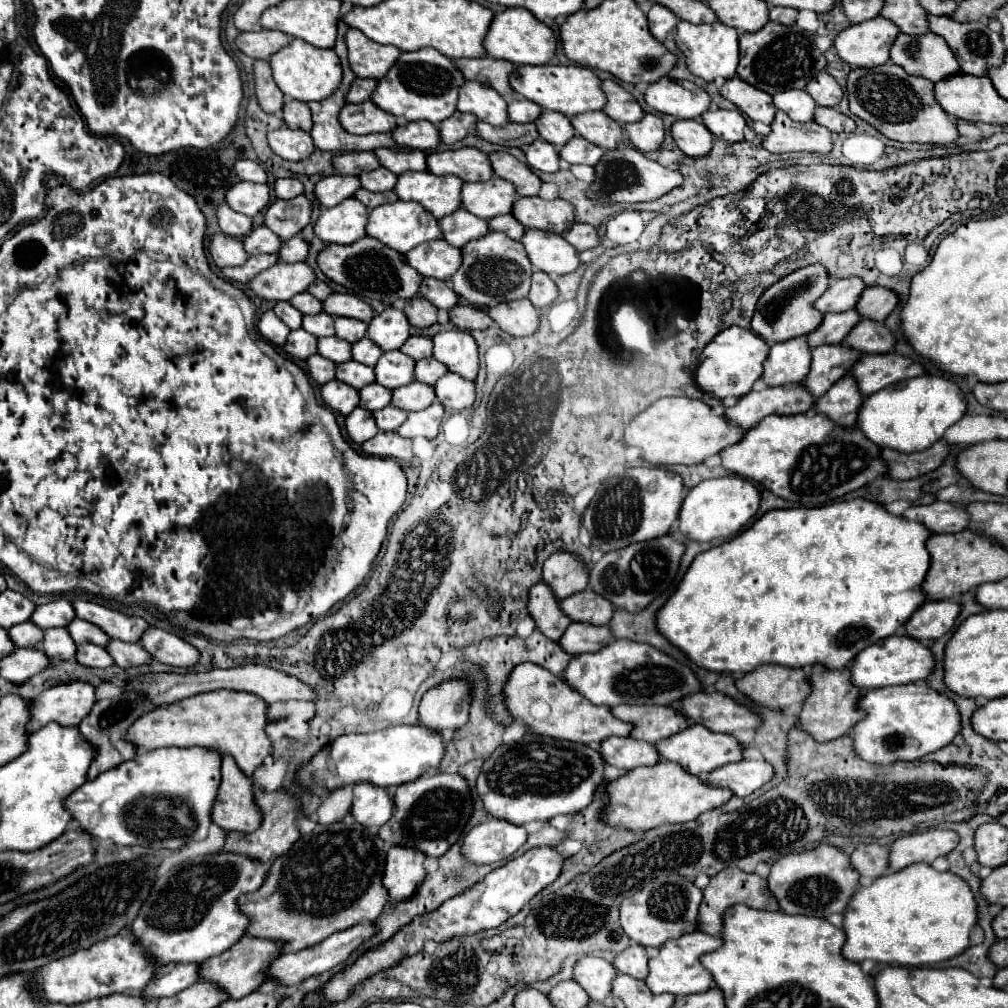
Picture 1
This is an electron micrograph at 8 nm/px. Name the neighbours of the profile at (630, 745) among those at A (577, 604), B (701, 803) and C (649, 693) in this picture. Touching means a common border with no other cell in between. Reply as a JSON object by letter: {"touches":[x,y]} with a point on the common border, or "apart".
{"A":"apart","B":{"touches":[644,765]},"C":"apart"}

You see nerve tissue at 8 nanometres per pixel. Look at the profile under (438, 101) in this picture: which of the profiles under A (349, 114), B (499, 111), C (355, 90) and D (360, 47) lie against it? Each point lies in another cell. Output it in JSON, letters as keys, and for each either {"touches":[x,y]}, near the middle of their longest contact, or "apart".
{"A":{"touches":[383,110]},"B":{"touches":[458,93]},"C":{"touches":[373,90]},"D":{"touches":[390,67]}}

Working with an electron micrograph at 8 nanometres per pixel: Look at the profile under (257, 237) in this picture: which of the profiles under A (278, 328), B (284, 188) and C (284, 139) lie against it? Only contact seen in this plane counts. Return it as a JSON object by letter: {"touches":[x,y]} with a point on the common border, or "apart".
{"A":"apart","B":"apart","C":"apart"}

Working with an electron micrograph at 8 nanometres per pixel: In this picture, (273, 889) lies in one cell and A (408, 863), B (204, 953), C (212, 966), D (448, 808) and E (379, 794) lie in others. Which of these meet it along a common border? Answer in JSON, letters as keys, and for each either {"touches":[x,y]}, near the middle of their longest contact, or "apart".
{"A":{"touches":[383,874]},"B":{"touches":[251,892]},"C":{"touches":[268,938]},"D":{"touches":[382,838]},"E":{"touches":[366,826]}}

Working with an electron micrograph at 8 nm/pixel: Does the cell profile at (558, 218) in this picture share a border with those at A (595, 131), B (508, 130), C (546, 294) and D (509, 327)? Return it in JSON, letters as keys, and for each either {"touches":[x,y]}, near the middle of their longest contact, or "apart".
{"A":"apart","B":"apart","C":"apart","D":"apart"}

